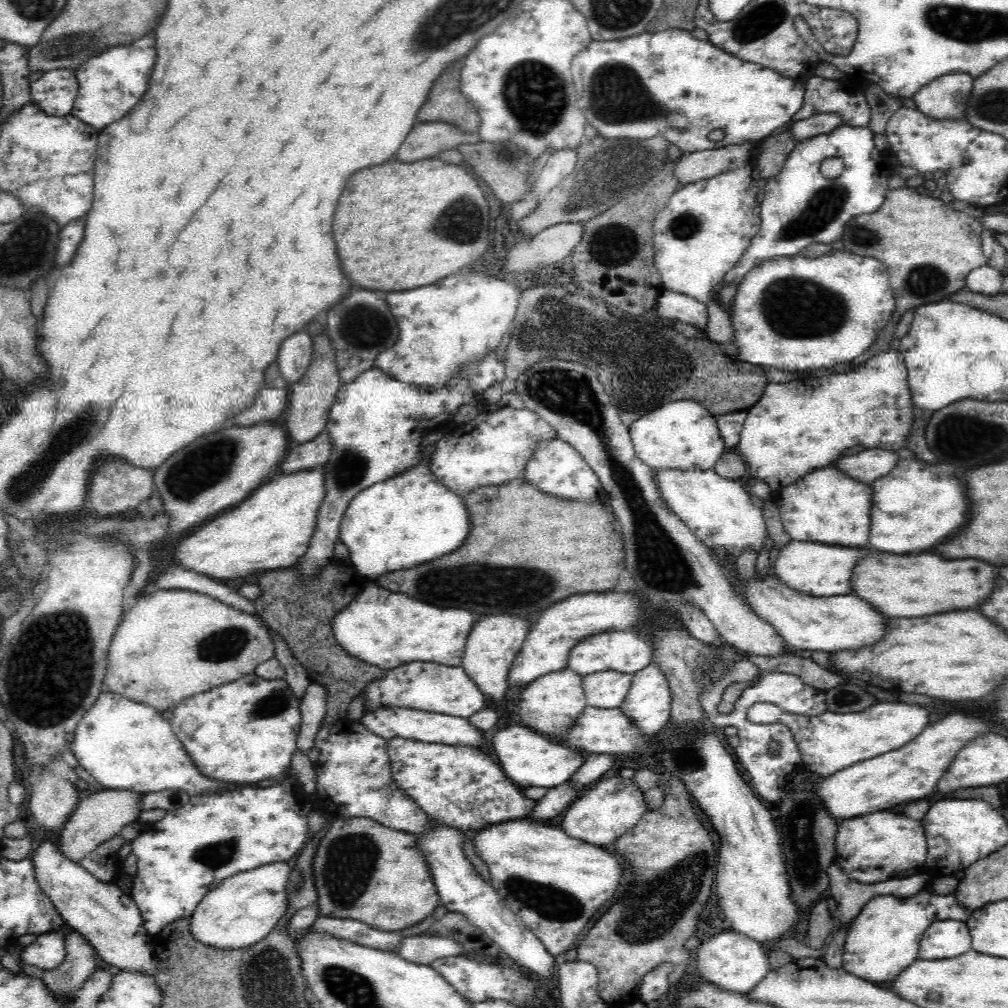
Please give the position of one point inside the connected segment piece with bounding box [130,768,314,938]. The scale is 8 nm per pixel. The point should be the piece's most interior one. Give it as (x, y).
(192, 849)

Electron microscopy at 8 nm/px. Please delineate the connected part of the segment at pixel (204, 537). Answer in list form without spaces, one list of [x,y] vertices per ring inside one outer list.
[[[322,468],[272,478],[270,484],[260,486],[240,506],[212,518],[210,524],[184,538],[174,548],[174,562],[196,574],[206,574],[218,580],[254,576],[256,570],[268,572],[274,568],[292,568],[298,562],[298,558],[304,556],[308,550],[308,544],[314,534],[316,512],[322,498]]]

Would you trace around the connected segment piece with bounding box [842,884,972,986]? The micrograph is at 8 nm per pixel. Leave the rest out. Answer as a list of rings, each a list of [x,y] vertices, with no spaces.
[[[930,884],[916,896],[876,896],[864,904],[862,914],[856,916],[856,922],[848,930],[842,968],[876,986],[886,986],[918,958],[920,942],[928,926],[942,920],[968,922],[970,914],[972,912],[958,902],[958,894],[936,896]]]

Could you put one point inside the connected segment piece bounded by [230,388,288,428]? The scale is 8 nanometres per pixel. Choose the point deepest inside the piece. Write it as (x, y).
(270, 404)

